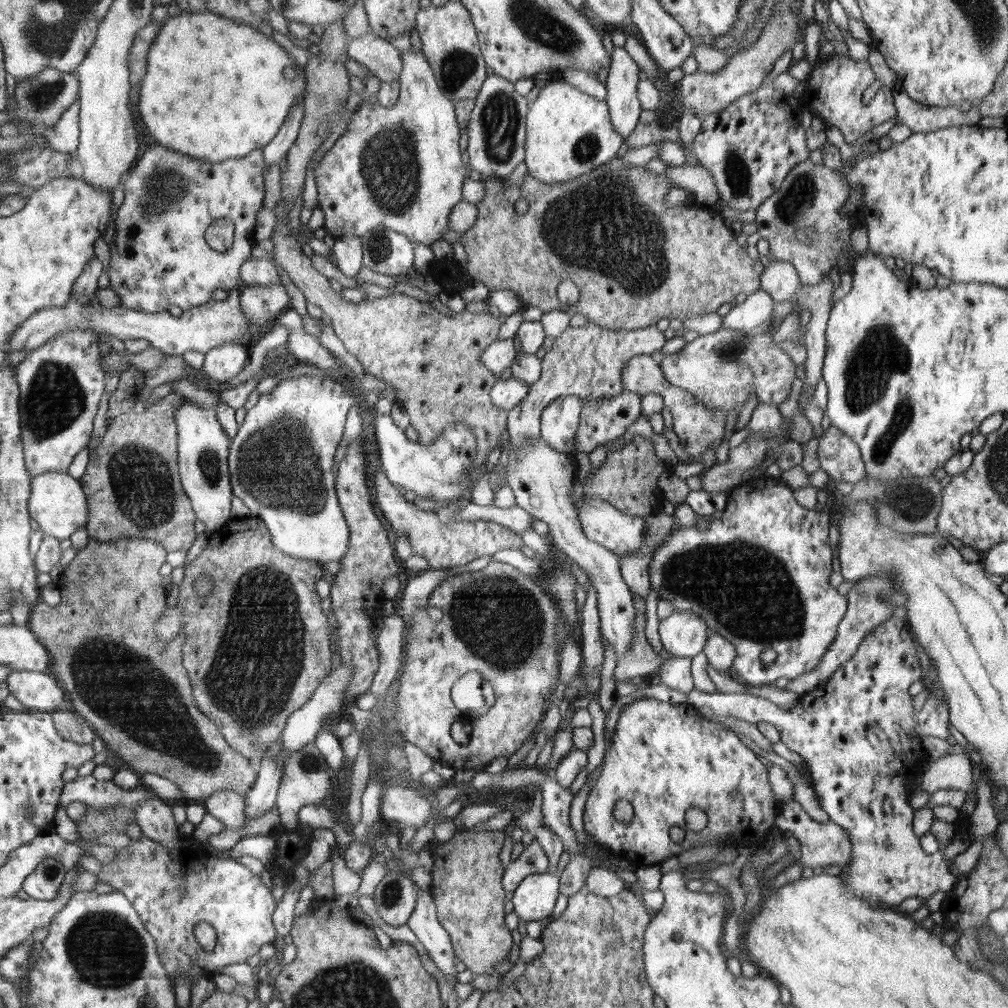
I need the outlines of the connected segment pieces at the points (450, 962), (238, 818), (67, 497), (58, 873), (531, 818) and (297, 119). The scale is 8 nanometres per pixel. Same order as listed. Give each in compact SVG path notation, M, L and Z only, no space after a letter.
M419 890L419 898L415 904L415 910L411 912L411 916L407 920L407 926L415 934L419 944L425 948L425 952L427 952L429 960L435 964L435 968L441 974L451 976L455 982L455 976L457 976L455 950L453 950L451 938L439 926L437 908L435 908L433 896L429 892Z
M221 790L217 794L211 794L211 798L201 802L215 820L223 822L229 830L243 828L247 822L245 818L245 798L231 792L231 790Z
M59 472L41 474L31 482L31 500L27 502L27 510L31 510L31 518L35 520L37 528L45 532L45 536L59 540L69 538L79 526L85 526L89 514L87 496L83 494L81 482Z
M45 858L25 880L23 880L23 892L31 900L53 900L59 892L59 884L63 884L65 868L61 862L53 858Z
M543 790L541 792L535 792L533 796L533 806L529 808L529 812L525 814L519 814L515 820L511 820L511 826L503 830L505 832L511 832L513 830L513 824L517 822L519 828L523 832L529 832L535 836L535 842L539 842L539 846L545 850L547 854L547 860L549 860L549 866L547 866L547 874L555 874L557 870L557 862L559 862L559 854L563 852L563 842L557 834L553 834L551 830L545 828L543 824L543 816L541 816L541 804L543 804Z
M303 102L291 106L291 110L287 114L287 120L283 122L279 134L273 138L273 142L269 142L265 148L261 148L263 156L267 160L267 166L279 166L279 160L287 156L289 148L297 140L297 134L299 134L299 128L301 128L301 120L303 120L303 112L305 112Z

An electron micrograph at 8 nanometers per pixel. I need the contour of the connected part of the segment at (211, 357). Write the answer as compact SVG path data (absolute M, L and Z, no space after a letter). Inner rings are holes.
M223 344L217 348L211 348L205 354L205 362L201 372L217 382L227 382L231 378L235 378L243 366L247 366L245 362L249 362L249 354L247 354L247 346L243 344Z

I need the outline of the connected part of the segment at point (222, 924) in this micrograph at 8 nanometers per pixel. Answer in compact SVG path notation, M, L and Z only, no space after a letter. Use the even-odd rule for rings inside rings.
M145 836L139 842L131 840L129 846L117 848L119 854L115 862L103 864L97 880L113 886L113 890L119 890L131 900L145 924L143 928L157 942L167 976L173 976L175 982L175 974L181 972L193 988L199 978L211 980L217 970L229 964L245 964L263 944L273 944L275 930L271 926L271 914L277 902L273 902L267 886L237 864L233 856L217 860L203 854L193 840L179 840L181 844L173 848L165 848ZM199 922L207 922L215 930L217 940L211 954L207 954L193 936L193 928Z

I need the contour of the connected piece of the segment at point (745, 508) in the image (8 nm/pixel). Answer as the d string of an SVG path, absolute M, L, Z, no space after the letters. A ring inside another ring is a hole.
M759 476L759 478L749 478L743 480L737 488L731 488L731 492L727 494L727 506L721 514L721 518L707 522L705 528L697 528L697 526L689 526L689 528L681 528L677 532L671 532L669 536L665 536L655 548L653 548L653 556L649 562L649 582L653 586L653 590L657 592L659 600L667 600L673 604L675 612L693 612L697 614L709 628L709 632L723 636L727 642L731 642L731 646L735 648L735 660L733 660L733 670L737 672L737 676L741 676L745 680L747 686L767 686L767 684L775 684L775 680L785 678L789 682L793 682L795 678L799 678L801 674L807 674L811 670L815 670L815 666L819 664L819 660L823 658L823 654L827 652L827 648L831 646L831 642L837 636L837 626L843 620L845 612L847 612L847 596L839 596L835 592L835 588L829 586L829 576L831 576L831 560L833 560L833 550L829 548L829 538L827 538L827 528L831 526L831 518L829 514L825 514L823 510L805 510L801 508L793 496L791 496L791 488L781 480L781 478L769 478L769 476ZM765 648L771 648L777 652L777 660L771 666L763 666L759 662L761 652Z

